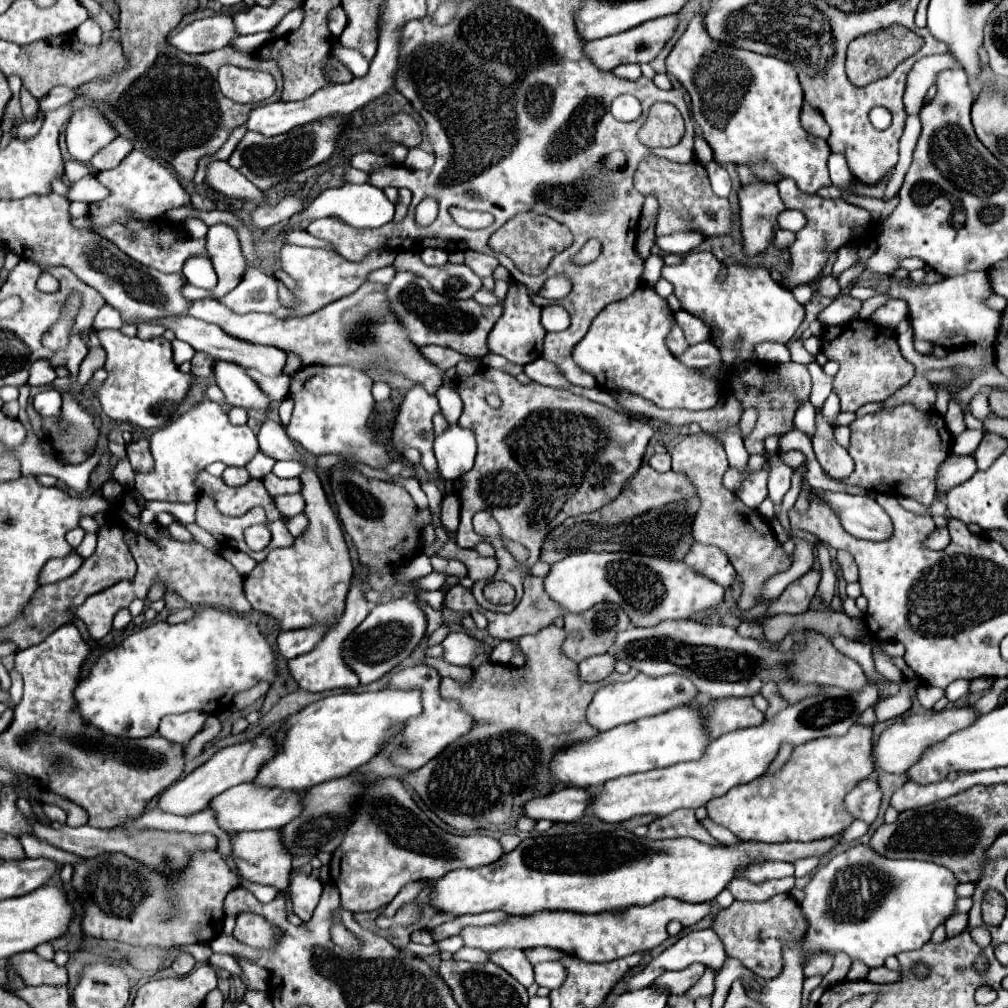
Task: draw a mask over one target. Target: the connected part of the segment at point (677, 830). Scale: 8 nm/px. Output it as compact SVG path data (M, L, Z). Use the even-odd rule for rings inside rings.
M681 808L679 812L671 812L671 816L657 818L655 822L649 824L647 838L679 838L679 836L691 836L707 844L719 844L699 824L699 820L695 818L695 810L691 808Z

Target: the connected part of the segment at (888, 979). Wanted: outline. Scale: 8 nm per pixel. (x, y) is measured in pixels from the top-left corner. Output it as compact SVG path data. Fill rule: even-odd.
M885 965L870 969L869 974L867 974L867 978L865 978L867 982L875 984L894 983L899 979L899 974L897 972L891 971Z

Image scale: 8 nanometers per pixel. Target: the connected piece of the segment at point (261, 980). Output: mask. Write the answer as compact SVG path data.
M239 960L243 972L245 972L245 984L249 990L267 990L269 988L269 972L265 968L259 968L247 960Z

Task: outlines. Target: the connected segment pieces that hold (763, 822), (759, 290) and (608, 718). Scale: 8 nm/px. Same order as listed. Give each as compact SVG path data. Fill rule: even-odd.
M855 724L849 728L845 736L827 736L819 740L811 740L799 748L793 750L791 758L777 770L775 774L765 774L745 786L733 788L731 792L711 800L707 804L707 816L731 830L739 840L758 841L765 843L781 843L785 841L809 842L835 836L837 832L843 832L855 818L843 808L843 798L855 784L865 780L875 770L873 762L873 728Z
M695 252L687 254L681 264L665 266L663 278L669 280L675 288L675 296L679 298L683 310L701 318L709 328L717 326L723 332L723 346L737 342L743 338L743 346L739 352L733 370L747 368L749 362L755 362L753 346L765 340L787 344L797 332L799 324L805 318L805 308L793 298L789 288L773 282L769 270L765 268L749 268L741 264L729 266L729 274L725 282L717 280L721 262L711 252Z
M637 674L629 682L603 686L595 694L593 702L589 704L587 720L591 726L595 726L599 732L603 732L603 730L611 730L619 724L629 724L629 722L635 722L635 720L645 718L645 716L655 716L655 714L667 712L675 706L689 704L691 700L697 698L697 694L699 694L699 690L695 688L695 684L691 684L691 680L687 680L687 676L669 674L669 676L651 678L647 674Z

